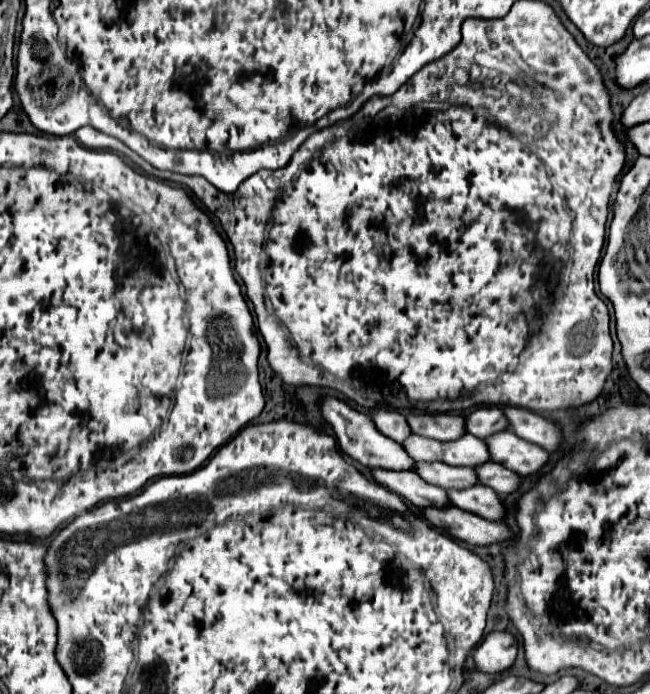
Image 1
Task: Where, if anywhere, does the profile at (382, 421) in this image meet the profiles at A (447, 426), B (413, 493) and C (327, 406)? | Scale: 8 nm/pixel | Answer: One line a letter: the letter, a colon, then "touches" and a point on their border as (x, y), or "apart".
A: touches (407, 423)
B: apart
C: touches (380, 431)

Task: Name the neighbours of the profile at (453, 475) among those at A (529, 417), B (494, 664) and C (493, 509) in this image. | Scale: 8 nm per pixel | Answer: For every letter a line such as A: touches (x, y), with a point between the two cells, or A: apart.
A: apart
B: apart
C: touches (461, 488)

